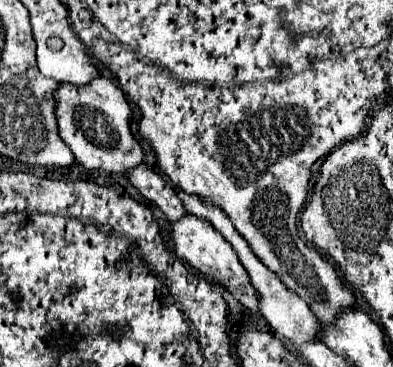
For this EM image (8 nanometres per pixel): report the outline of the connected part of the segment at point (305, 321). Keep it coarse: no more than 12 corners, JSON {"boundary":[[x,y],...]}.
{"boundary":[[177,190],[233,246],[253,288],[259,314],[277,336],[303,344],[319,338],[309,304],[287,290],[215,204]]}

